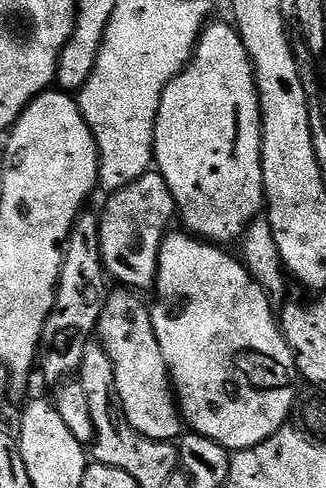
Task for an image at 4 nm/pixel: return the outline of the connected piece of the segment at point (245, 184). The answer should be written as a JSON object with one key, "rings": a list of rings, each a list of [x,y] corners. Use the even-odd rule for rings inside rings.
{"rings":[[[229,22],[214,23],[203,30],[201,39],[198,40],[193,59],[187,63],[174,80],[164,89],[160,109],[154,126],[154,163],[159,175],[168,181],[168,189],[174,197],[177,218],[182,218],[182,223],[189,234],[215,245],[230,245],[233,239],[241,240],[246,228],[254,219],[259,218],[264,207],[264,192],[262,190],[262,110],[258,104],[258,90],[254,84],[254,67],[250,63],[250,57],[242,44],[242,38],[237,30]]]}

